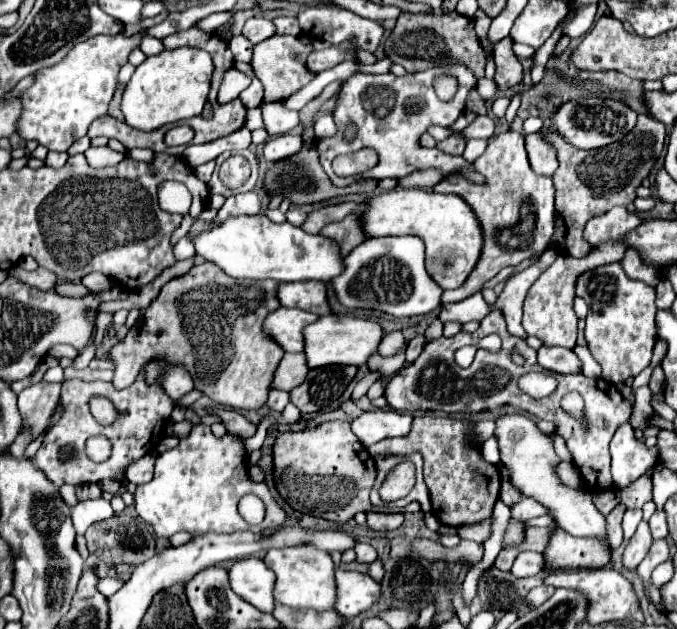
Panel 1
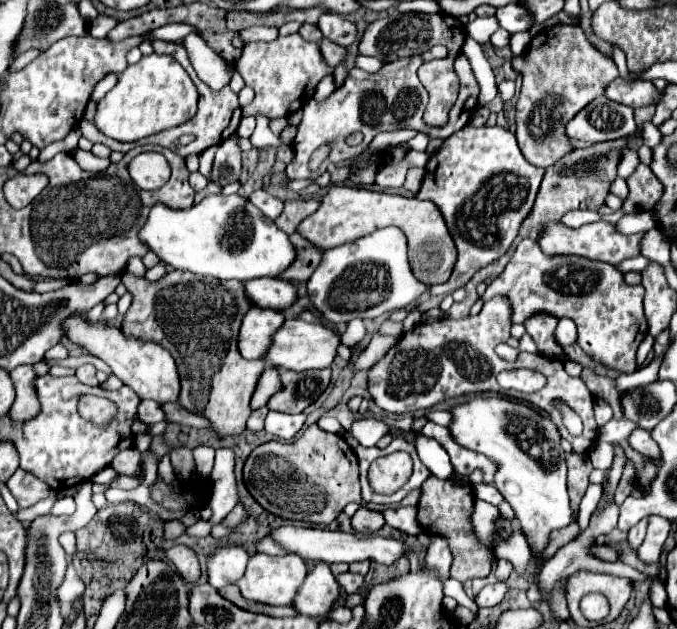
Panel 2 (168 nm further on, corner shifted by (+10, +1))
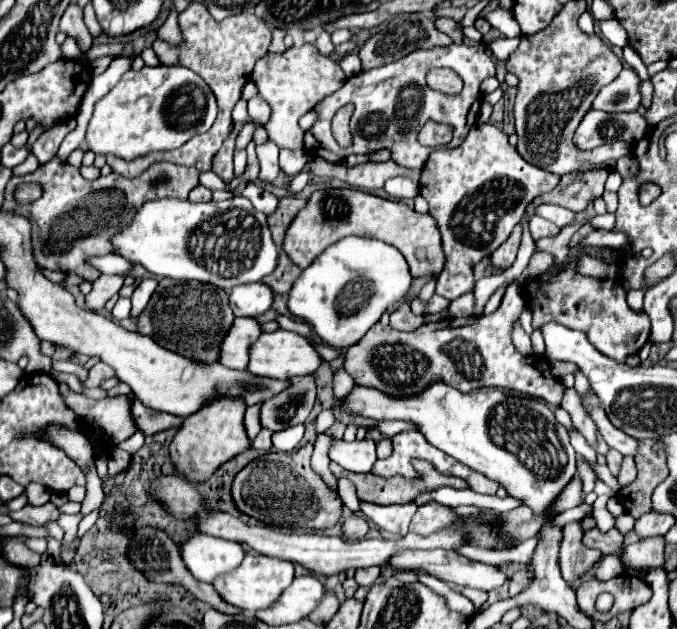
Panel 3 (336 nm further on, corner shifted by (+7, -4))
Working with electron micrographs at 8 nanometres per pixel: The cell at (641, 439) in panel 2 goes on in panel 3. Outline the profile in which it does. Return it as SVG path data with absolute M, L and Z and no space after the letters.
M590 398L590 400L584 400L582 402L584 408L588 410L588 414L592 416L592 420L596 422L598 426L598 432L602 434L602 438L608 442L610 448L618 450L620 454L624 456L636 456L636 448L638 448L638 440L630 438L628 434L620 432L616 426L612 426L612 422L608 420L606 412L600 408L598 400L596 398Z

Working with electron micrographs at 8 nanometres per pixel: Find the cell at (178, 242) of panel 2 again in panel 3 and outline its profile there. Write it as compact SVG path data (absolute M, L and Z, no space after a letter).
M244 196L206 204L176 198L146 202L136 212L132 224L112 238L112 244L120 256L144 266L158 278L200 280L226 290L260 282L274 272L278 260L278 248L268 232L266 214L258 212Z

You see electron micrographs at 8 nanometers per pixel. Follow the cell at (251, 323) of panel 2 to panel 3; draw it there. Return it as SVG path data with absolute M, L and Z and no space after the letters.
M236 318L220 346L220 364L236 370L248 368L248 348L260 338L262 326L254 318Z

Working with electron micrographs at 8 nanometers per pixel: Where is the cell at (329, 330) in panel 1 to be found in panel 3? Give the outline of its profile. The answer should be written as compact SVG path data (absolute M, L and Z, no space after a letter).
M276 330L272 334L262 334L250 348L250 364L248 370L256 376L288 380L292 376L306 376L314 374L322 364L322 356L316 346L310 344L304 336L290 330Z

